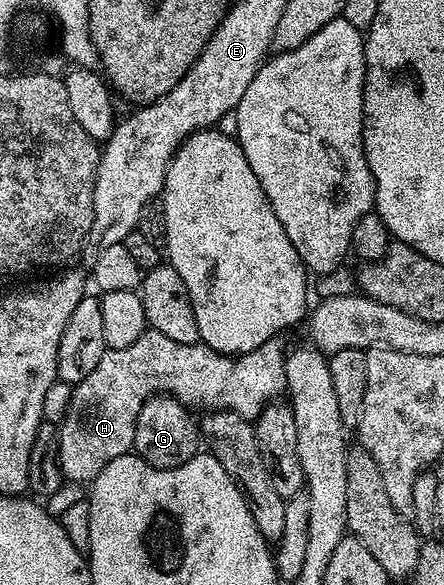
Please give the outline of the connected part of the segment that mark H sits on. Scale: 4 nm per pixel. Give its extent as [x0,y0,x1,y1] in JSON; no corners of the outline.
[58,330,286,485]

